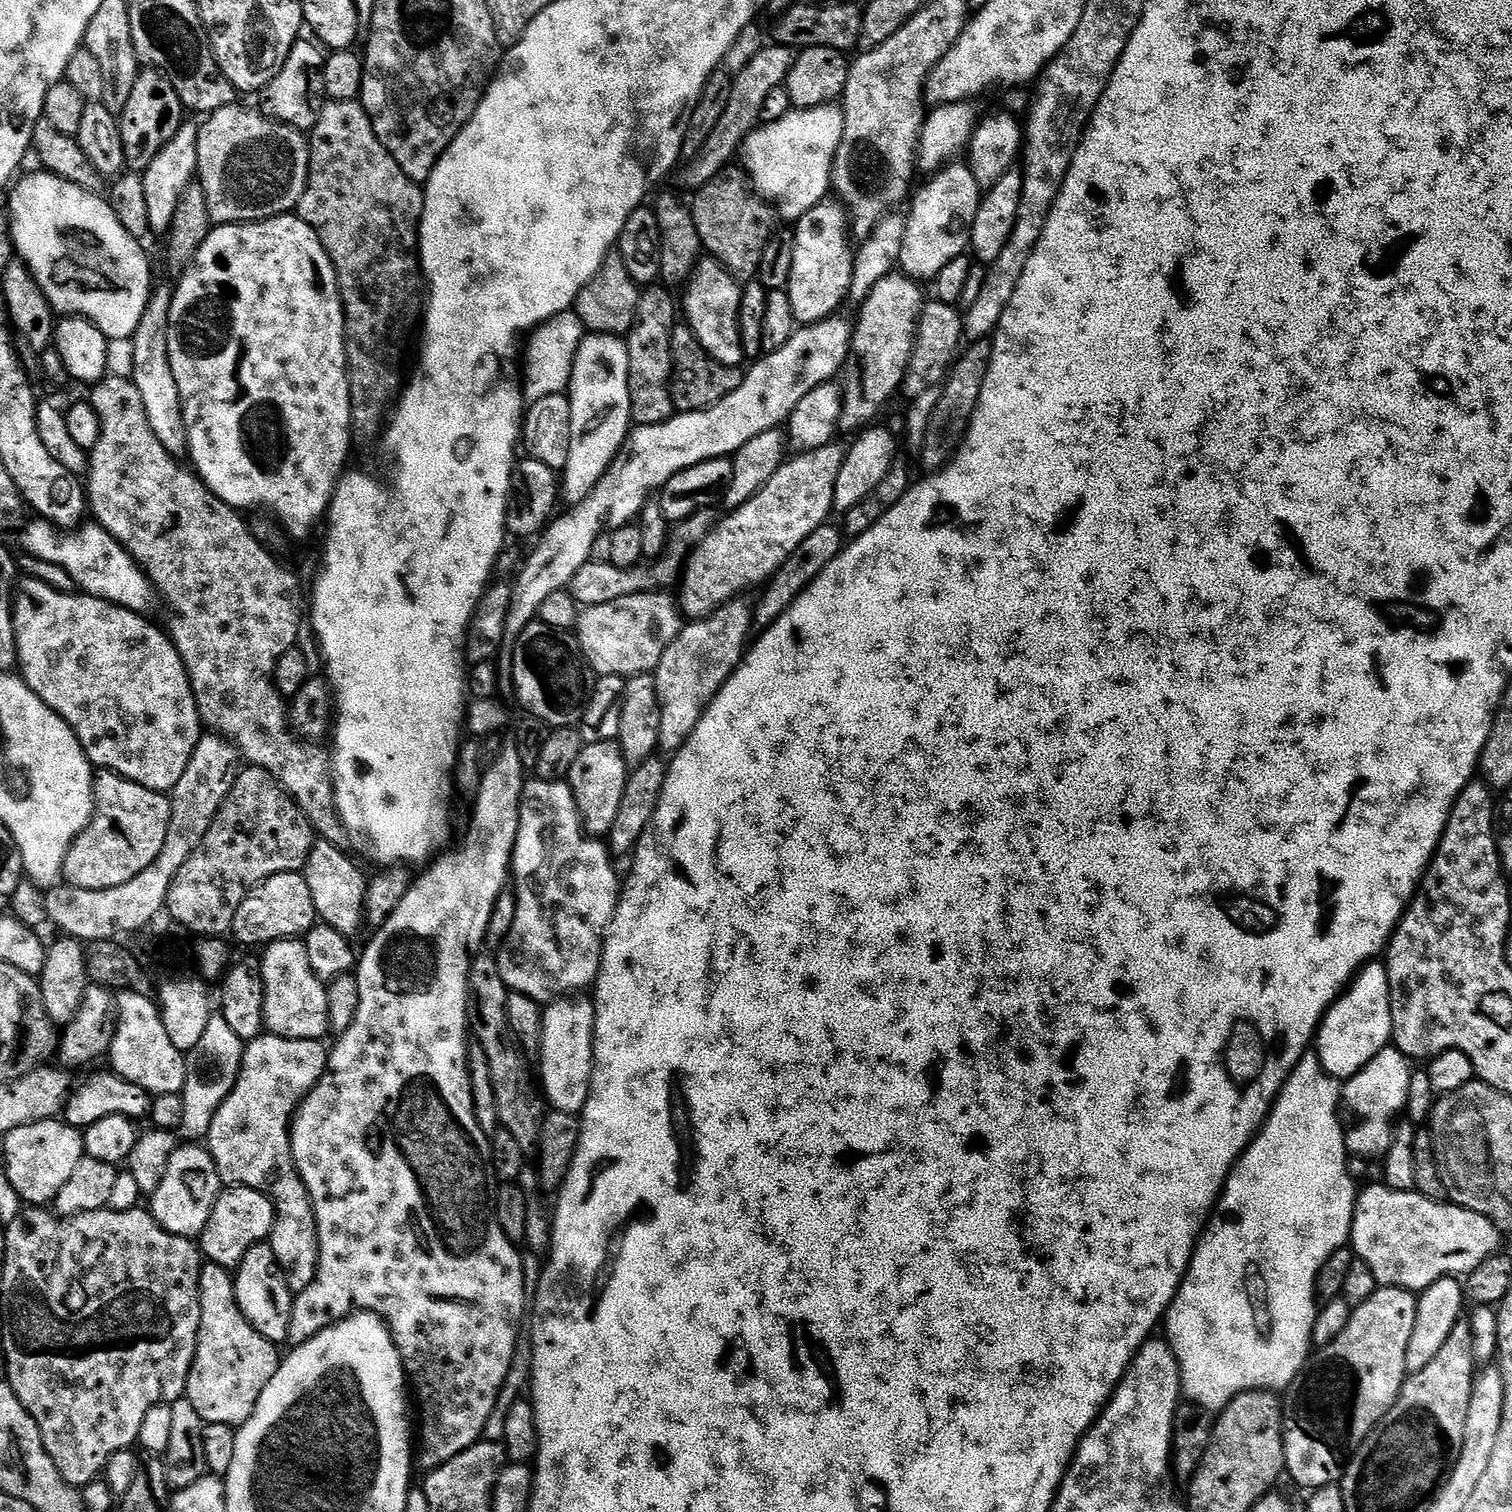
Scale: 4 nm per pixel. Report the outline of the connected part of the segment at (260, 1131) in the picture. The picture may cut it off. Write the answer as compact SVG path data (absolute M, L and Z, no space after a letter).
M262 1035L257 1040L251 1041L251 1043L247 1045L245 1065L242 1069L240 1078L235 1088L233 1088L233 1092L223 1100L223 1104L217 1110L206 1137L207 1147L210 1149L213 1159L216 1162L216 1166L220 1170L220 1175L229 1185L239 1186L241 1188L267 1190L278 1201L278 1212L280 1217L278 1220L278 1227L274 1233L274 1247L276 1249L276 1262L285 1273L294 1271L296 1263L298 1263L303 1256L305 1256L304 1260L309 1262L317 1259L320 1254L318 1225L314 1219L314 1201L309 1193L308 1185L304 1183L300 1173L296 1170L296 1161L292 1159L292 1121L301 1105L303 1105L305 1101L319 1089L322 1081L325 1079L326 1073L329 1071L330 1052L327 1047L324 1049L324 1046L325 1045L319 1040L295 1040L294 1038L273 1035Z

